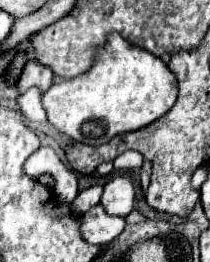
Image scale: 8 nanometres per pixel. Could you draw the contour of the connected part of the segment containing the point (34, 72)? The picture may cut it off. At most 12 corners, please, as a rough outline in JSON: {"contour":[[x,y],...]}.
{"contour":[[32,58],[22,70],[18,92],[38,86],[46,92],[54,80],[52,70]]}

